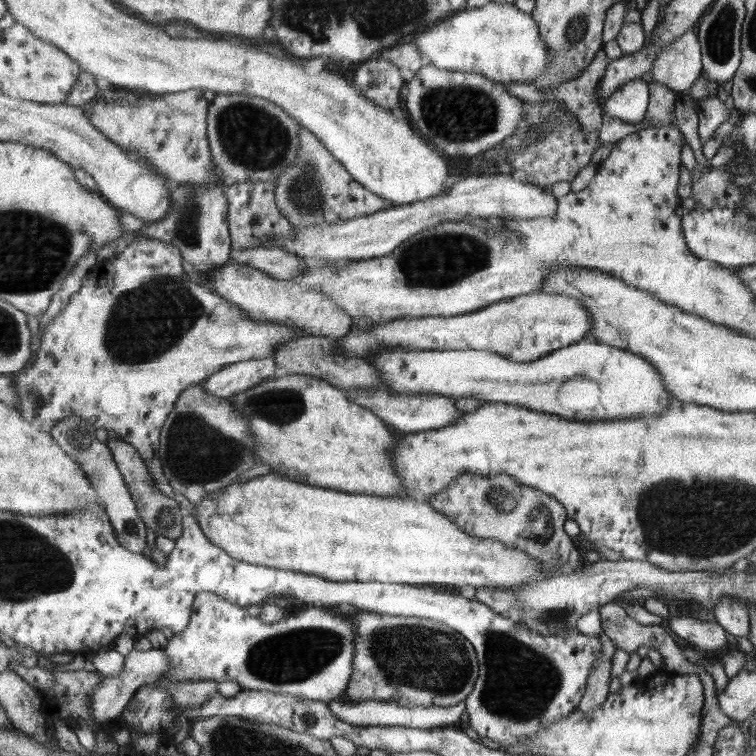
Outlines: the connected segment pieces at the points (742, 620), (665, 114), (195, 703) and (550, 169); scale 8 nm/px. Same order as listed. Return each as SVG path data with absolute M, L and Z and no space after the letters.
M722 597L713 612L716 615L716 622L726 632L737 637L748 636L750 632L749 612L745 605L734 597Z
M654 81L648 84L648 90L650 90L648 111L642 122L648 122L650 127L670 125L671 115L675 114L677 92Z
M187 681L169 686L169 693L179 708L198 708L219 692L216 682Z
M524 101L523 103L526 107L522 115L522 126L513 136L530 130L537 134L538 129L542 129L543 134L537 134L525 146L513 150L506 160L516 170L516 176L522 177L532 185L547 188L560 181L572 182L581 169L591 164L592 154L599 146L599 130L586 133L577 118L563 104L532 105Z

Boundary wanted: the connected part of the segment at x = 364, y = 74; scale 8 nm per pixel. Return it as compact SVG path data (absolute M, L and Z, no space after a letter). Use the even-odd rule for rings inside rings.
M380 56L369 57L360 68L354 68L354 89L388 111L398 107L404 85L399 69Z

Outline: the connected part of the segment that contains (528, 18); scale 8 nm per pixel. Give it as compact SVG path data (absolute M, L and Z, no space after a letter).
M490 1L482 7L466 8L458 11L458 14L449 16L446 20L436 22L426 32L415 34L415 37L408 42L416 43L424 64L432 64L432 66L449 71L486 75L486 78L504 86L516 82L534 83L550 65L551 52L546 46L538 22L534 20L531 13L518 10L513 3Z

